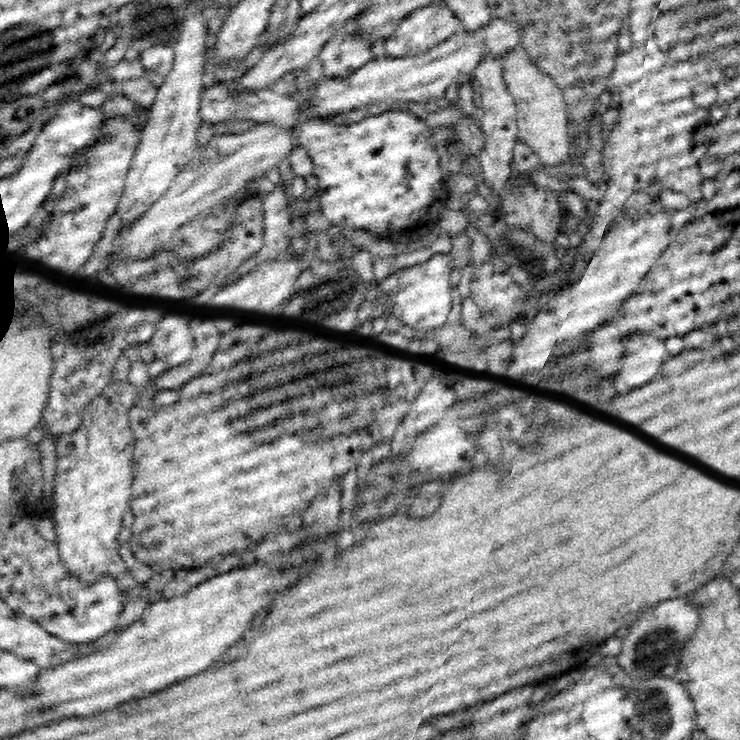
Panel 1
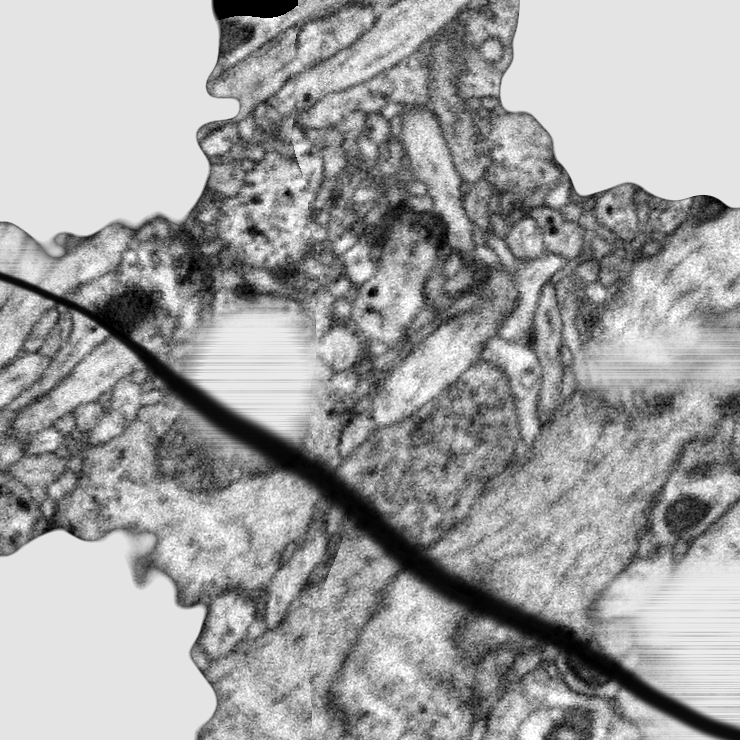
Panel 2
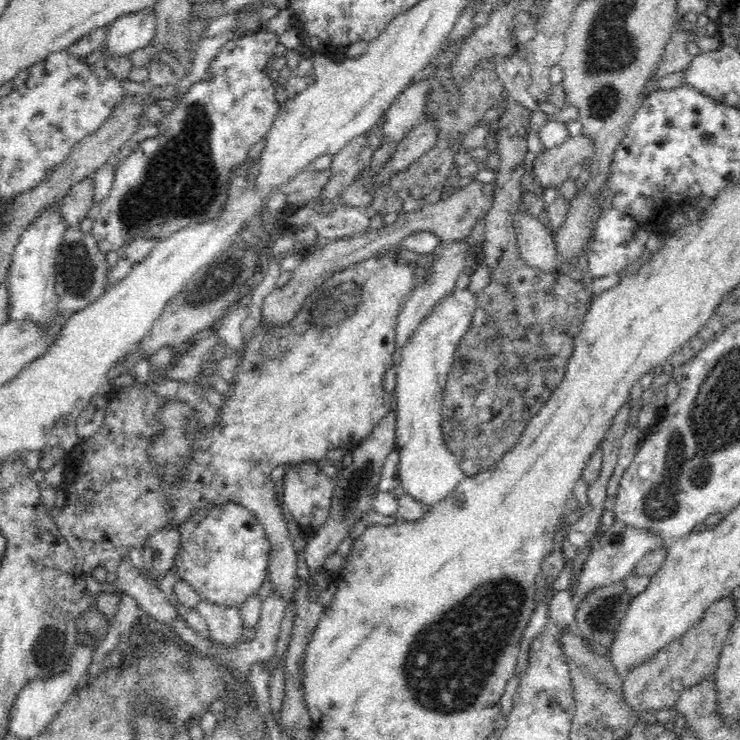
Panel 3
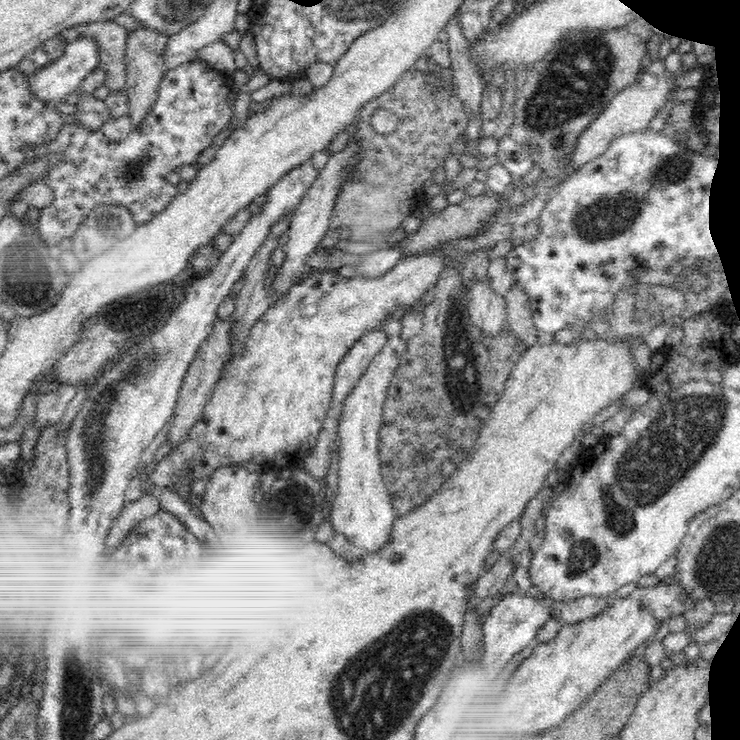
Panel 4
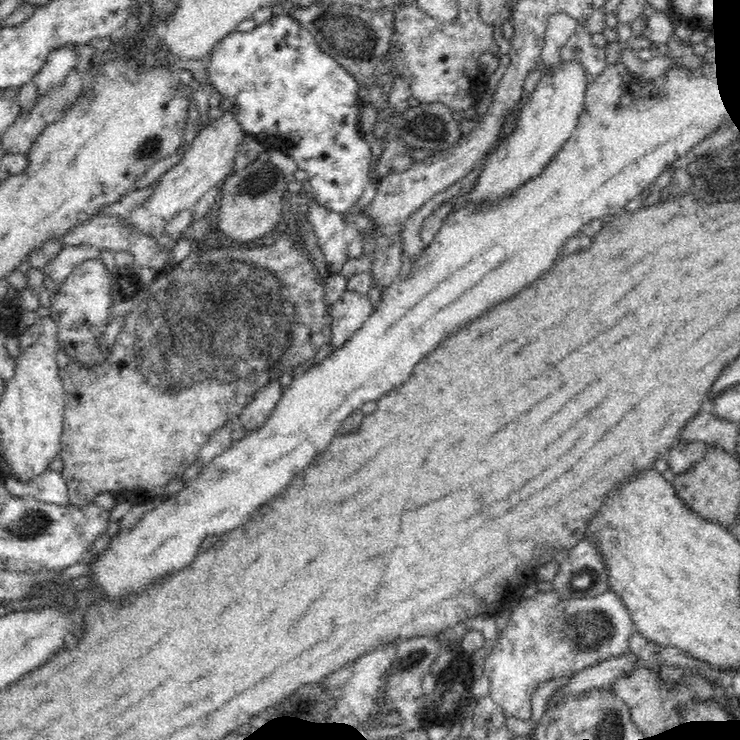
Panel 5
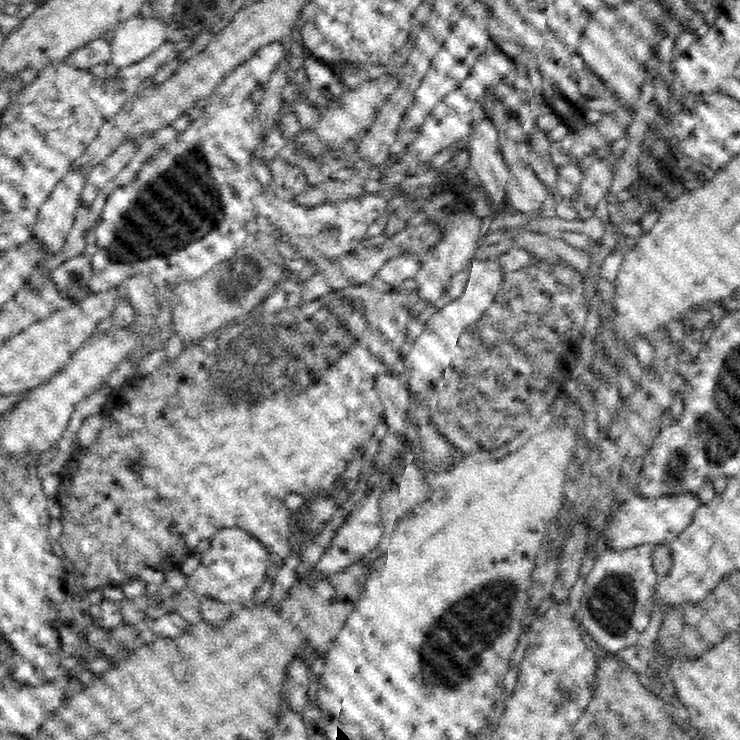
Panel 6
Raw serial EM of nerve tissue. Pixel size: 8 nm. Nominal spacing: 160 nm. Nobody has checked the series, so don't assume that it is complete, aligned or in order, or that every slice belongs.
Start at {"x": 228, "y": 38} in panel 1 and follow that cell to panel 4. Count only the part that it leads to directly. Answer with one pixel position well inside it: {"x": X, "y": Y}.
{"x": 81, "y": 58}

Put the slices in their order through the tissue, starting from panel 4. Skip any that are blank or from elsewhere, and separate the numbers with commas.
4, 3, 6, 2, 1, 5

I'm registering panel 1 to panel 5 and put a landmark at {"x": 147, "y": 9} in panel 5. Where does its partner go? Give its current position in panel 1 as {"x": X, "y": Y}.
{"x": 255, "y": 103}

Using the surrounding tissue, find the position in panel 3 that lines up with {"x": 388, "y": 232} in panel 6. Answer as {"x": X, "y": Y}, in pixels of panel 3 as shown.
{"x": 393, "y": 216}

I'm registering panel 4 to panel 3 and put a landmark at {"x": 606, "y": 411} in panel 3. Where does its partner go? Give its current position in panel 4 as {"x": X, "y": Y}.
{"x": 545, "y": 455}

